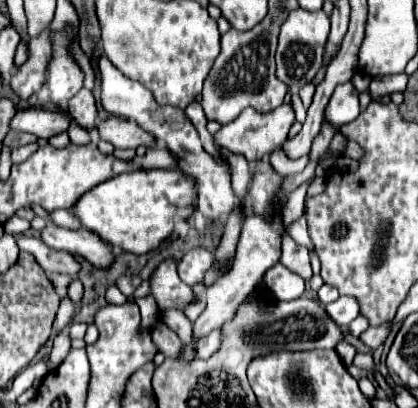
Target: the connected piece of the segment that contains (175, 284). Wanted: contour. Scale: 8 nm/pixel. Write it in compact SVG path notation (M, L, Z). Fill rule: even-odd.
M174 258L160 262L160 266L150 276L150 288L160 308L182 310L192 300L192 288L180 280Z

